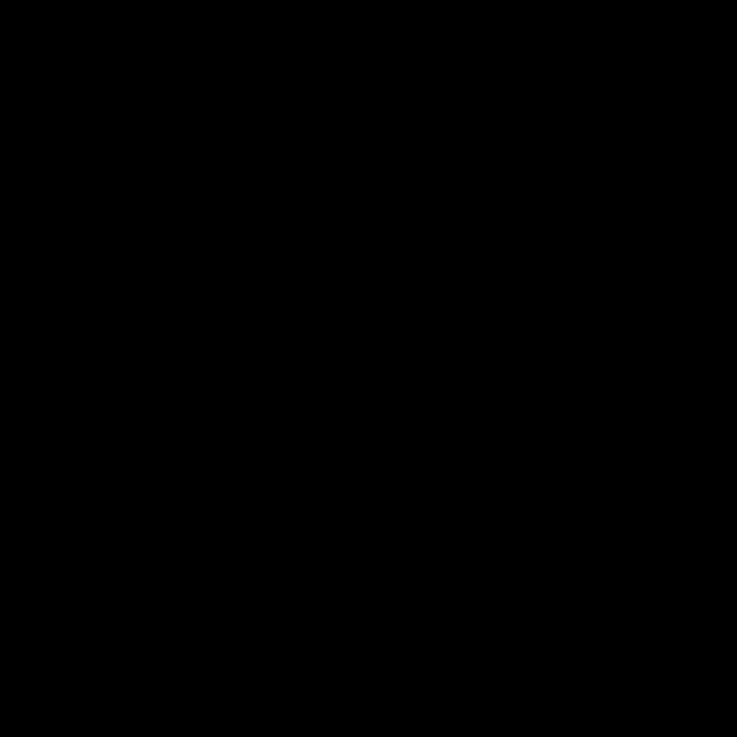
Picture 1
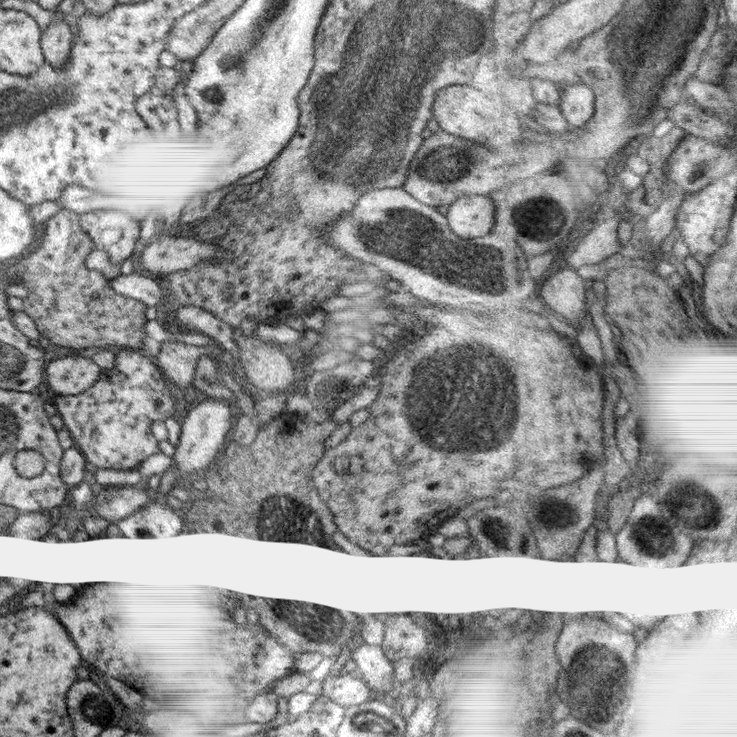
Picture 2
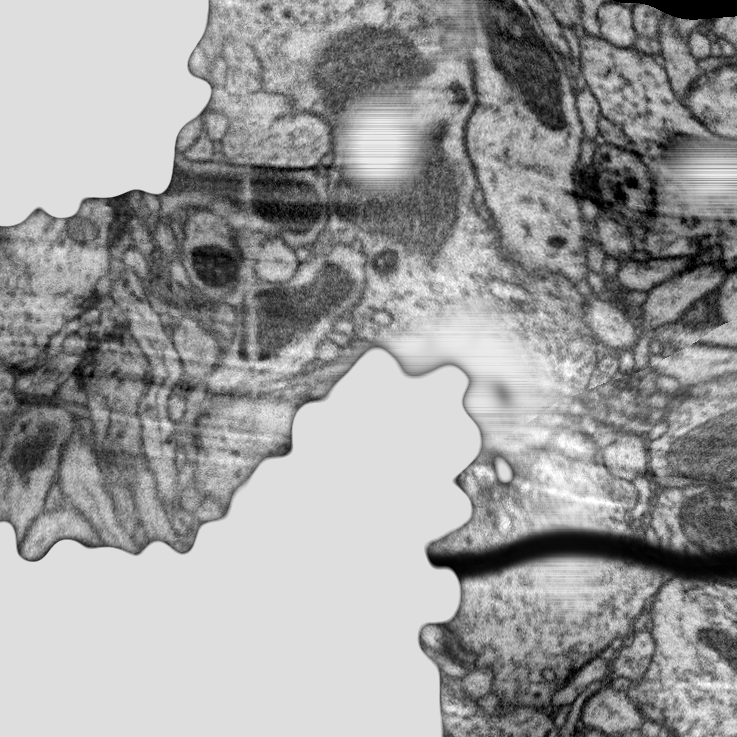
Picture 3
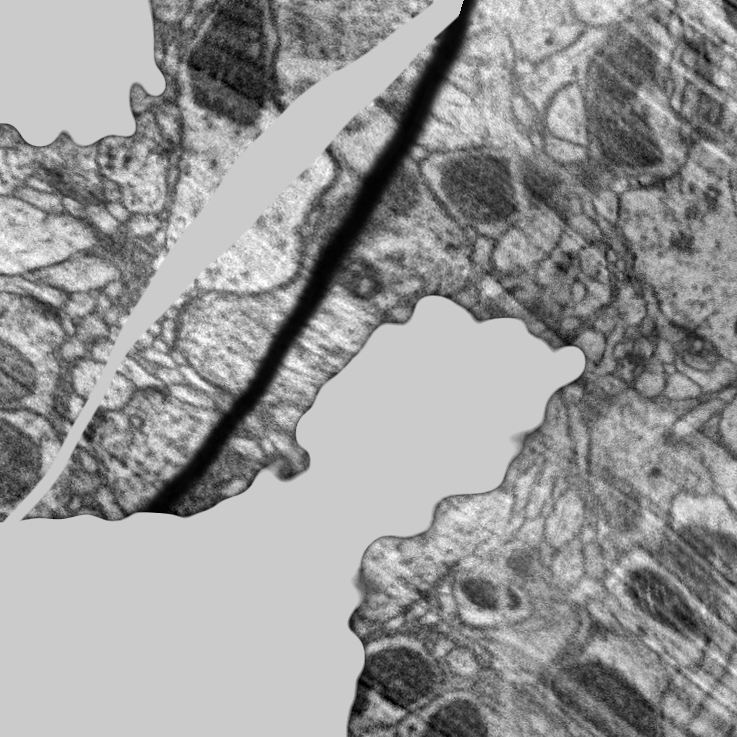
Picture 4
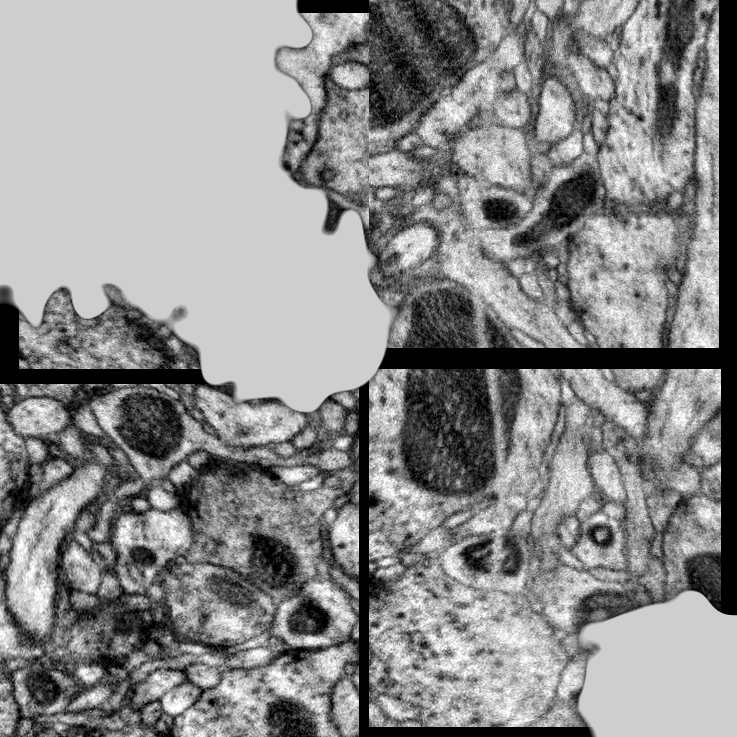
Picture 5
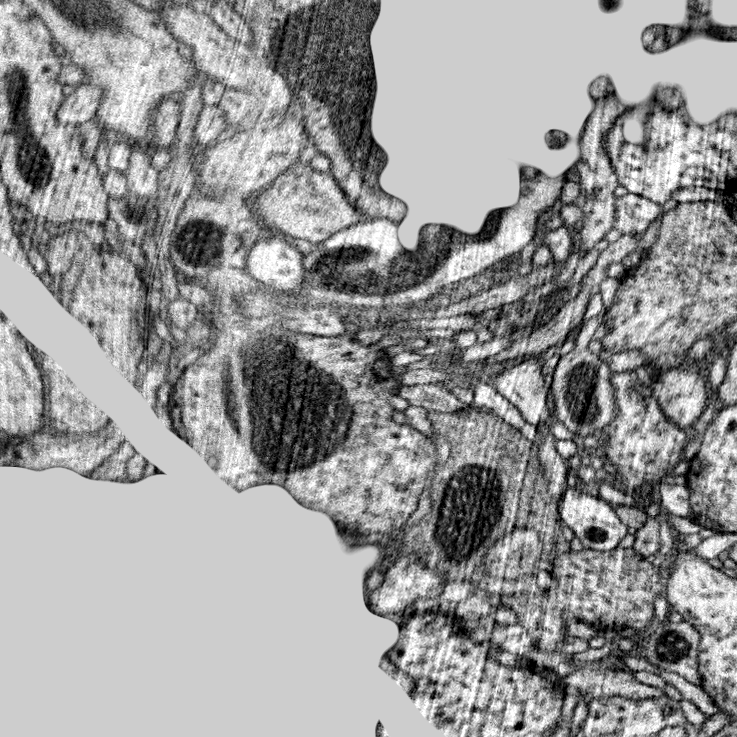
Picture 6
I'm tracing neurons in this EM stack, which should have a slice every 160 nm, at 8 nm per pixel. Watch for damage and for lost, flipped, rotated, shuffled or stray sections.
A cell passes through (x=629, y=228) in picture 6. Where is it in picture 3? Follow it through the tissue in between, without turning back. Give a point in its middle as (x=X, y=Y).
(x=667, y=304)

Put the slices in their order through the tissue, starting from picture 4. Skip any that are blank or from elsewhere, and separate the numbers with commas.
4, 3, 2, 6, 5

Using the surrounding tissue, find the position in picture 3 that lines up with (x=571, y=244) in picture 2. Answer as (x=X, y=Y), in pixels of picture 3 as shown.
(x=188, y=289)

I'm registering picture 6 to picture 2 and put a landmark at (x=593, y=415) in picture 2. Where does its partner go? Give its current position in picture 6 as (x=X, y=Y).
(x=192, y=434)

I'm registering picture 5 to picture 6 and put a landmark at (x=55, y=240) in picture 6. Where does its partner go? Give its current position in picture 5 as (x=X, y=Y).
(x=652, y=231)

